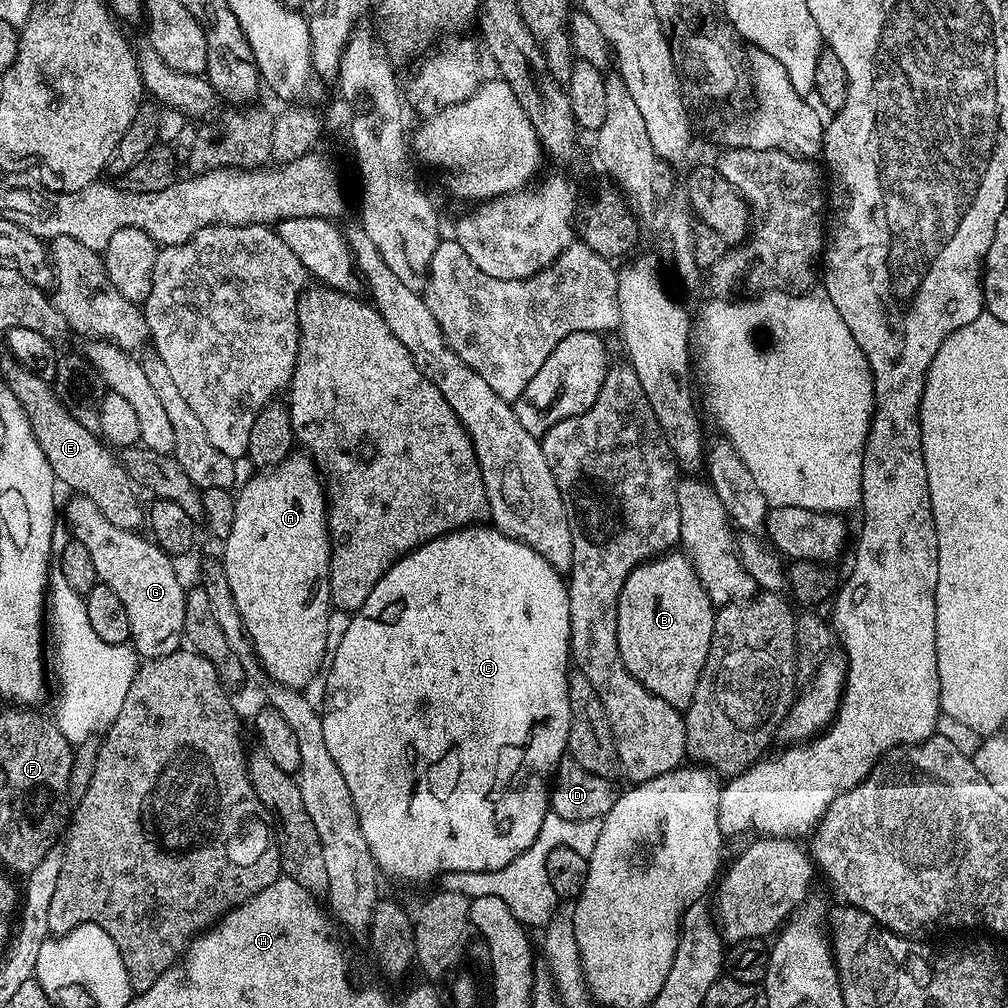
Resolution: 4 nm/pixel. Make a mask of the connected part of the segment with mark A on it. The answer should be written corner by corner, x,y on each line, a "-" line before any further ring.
304,454
287,456
278,466
252,475
256,476
250,477
236,496
234,526
230,526
230,534
222,541
226,582
260,664
269,678
284,688
304,690
315,678
316,671
323,664
325,667
330,652
328,608
333,607
330,594
332,542
328,538
326,489
315,463

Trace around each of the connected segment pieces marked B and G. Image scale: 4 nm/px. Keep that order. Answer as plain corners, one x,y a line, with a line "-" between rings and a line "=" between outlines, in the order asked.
672,550
667,554
661,554
653,559
645,560
626,578
618,598
618,650
622,654
622,662
626,666
626,670
630,670
630,674
634,674
634,678
638,678
638,682
642,682
642,686
646,686
646,690
658,694
658,698
662,698
662,702
670,702
670,706
681,710
687,708
694,698
694,686
698,686
698,678
702,674
702,666
706,666
706,654
710,654
710,638
714,630
716,614
717,609
706,594
706,590
698,578
694,566
689,562
683,551
=
73,495
71,499
72,501
65,508
63,505
63,523
64,520
68,523
68,528
72,531
69,532
71,539
82,542
82,546
86,546
86,550
94,562
94,570
98,570
99,583
110,586
110,590
114,590
114,594
118,594
122,606
126,606
126,614
130,618
130,634
132,635
130,643
135,648
137,657
144,660
161,660
166,654
181,651
180,639
183,641
186,636
184,623
186,622
186,614
190,611
190,604
184,601
186,589
182,583
178,582
177,575
174,574
173,557
166,555
156,544
156,541
147,535
141,534
139,531
131,532
114,526
114,522
110,522
106,518
106,514
102,514
102,510
98,510
98,506
94,506
94,502
90,502
90,498

